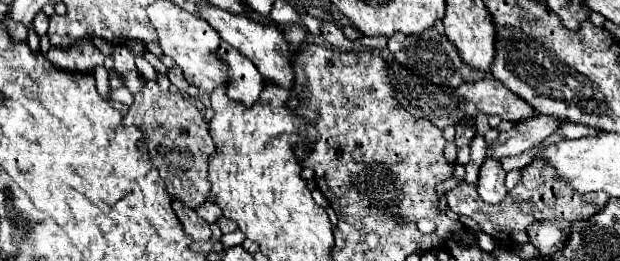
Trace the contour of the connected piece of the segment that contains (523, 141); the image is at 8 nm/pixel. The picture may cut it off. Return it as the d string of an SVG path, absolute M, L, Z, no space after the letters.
M536 114L530 120L518 122L508 132L502 132L498 136L496 144L492 148L488 148L488 156L500 160L504 156L522 154L524 150L538 146L550 134L558 132L560 126L562 126L562 122L558 122L558 118L550 118L546 114Z

